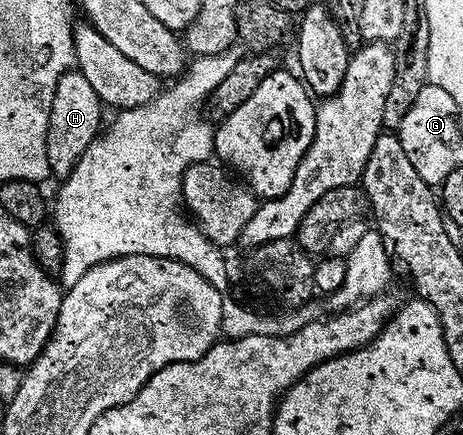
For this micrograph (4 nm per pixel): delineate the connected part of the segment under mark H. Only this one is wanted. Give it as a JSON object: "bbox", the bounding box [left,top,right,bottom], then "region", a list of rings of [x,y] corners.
{"bbox":[46,70,102,178],"region":[[[78,70],[63,73],[58,78],[58,86],[54,90],[54,102],[50,106],[48,125],[46,126],[46,158],[48,171],[54,177],[63,178],[71,174],[74,166],[82,158],[82,154],[102,131],[100,124],[102,105],[98,94],[94,94],[94,86],[86,82],[86,78]]]}

